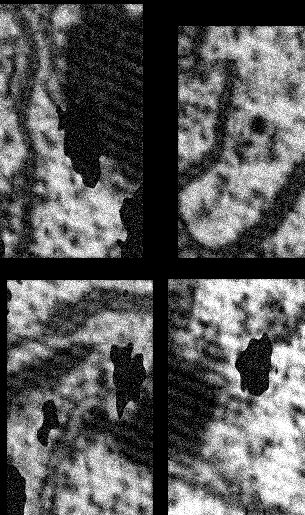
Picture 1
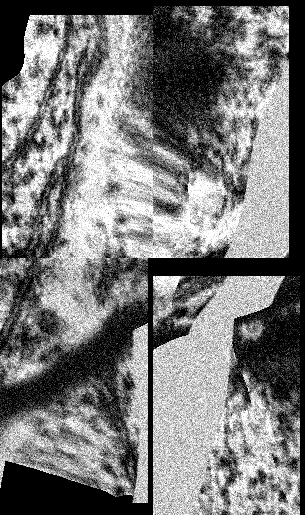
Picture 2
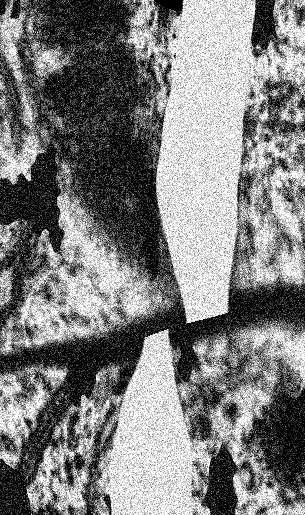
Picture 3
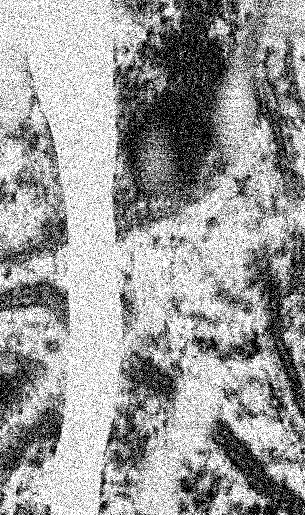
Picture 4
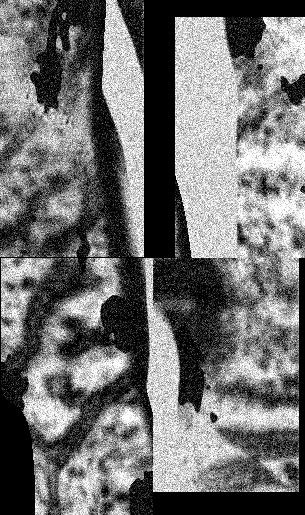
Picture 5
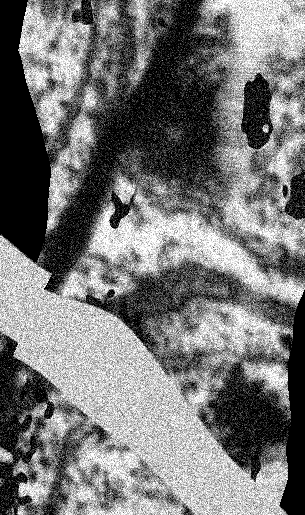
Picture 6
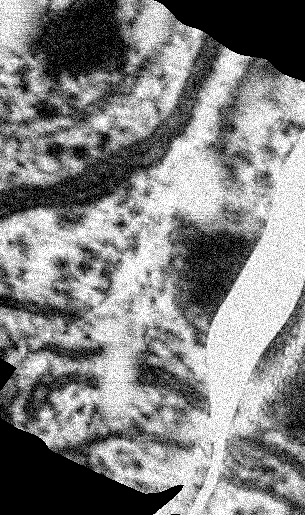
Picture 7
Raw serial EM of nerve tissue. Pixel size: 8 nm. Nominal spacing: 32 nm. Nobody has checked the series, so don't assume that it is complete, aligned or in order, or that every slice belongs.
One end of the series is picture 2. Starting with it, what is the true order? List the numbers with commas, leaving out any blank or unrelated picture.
2, 1, 4, 7, 3, 6, 5

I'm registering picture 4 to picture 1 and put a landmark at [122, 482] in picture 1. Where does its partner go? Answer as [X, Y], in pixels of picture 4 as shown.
[23, 490]

